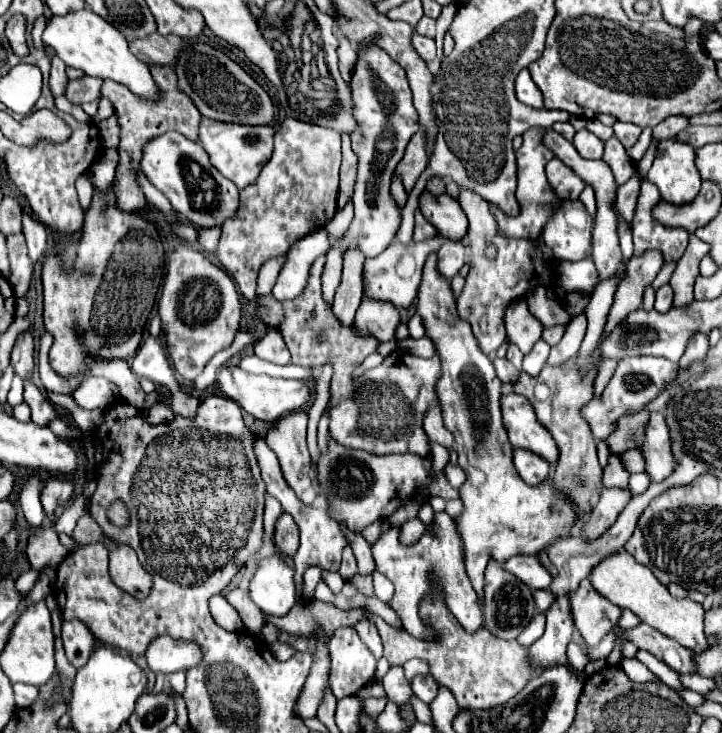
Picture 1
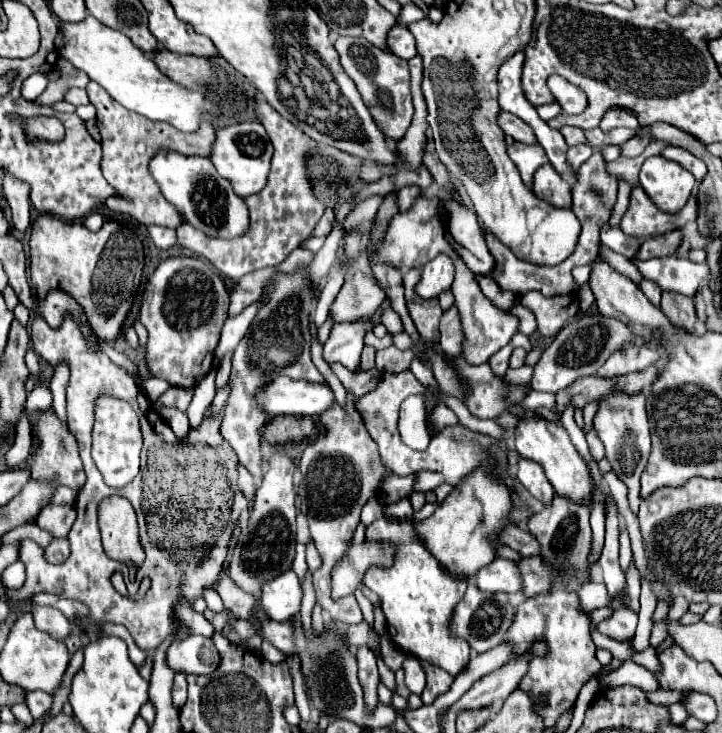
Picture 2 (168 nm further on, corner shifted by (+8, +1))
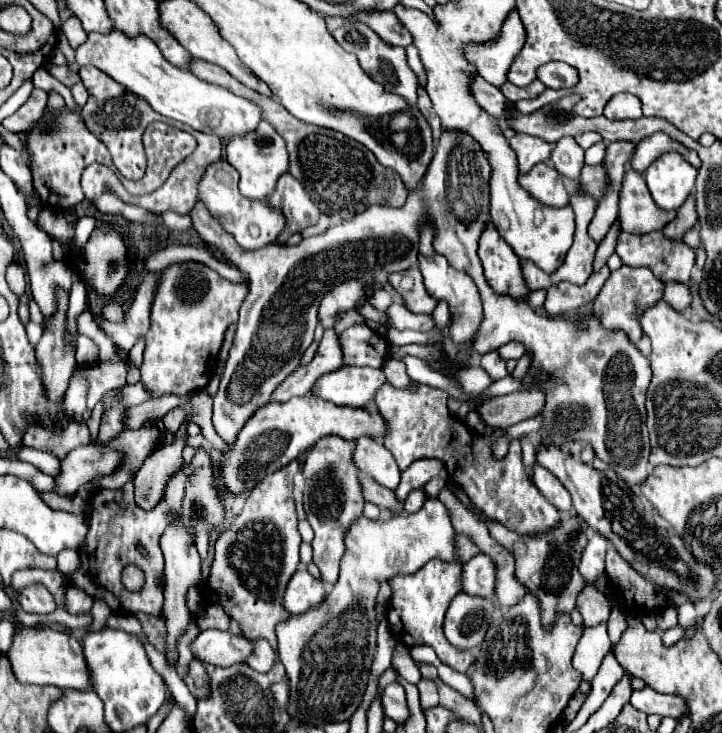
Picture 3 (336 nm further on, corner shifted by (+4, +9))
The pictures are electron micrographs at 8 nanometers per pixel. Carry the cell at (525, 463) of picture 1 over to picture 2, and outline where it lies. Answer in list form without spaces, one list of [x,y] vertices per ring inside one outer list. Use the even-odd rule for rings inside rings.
[[[518,460],[518,472],[516,472],[518,482],[540,502],[550,504],[554,496],[554,488],[550,488],[550,482],[546,476],[542,476],[542,466],[534,464],[532,460]]]

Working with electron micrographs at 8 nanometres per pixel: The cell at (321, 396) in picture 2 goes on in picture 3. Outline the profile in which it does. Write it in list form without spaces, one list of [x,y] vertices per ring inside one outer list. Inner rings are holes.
[[[342,368],[322,376],[314,388],[318,398],[346,406],[368,406],[374,402],[378,388],[386,382],[380,368]]]

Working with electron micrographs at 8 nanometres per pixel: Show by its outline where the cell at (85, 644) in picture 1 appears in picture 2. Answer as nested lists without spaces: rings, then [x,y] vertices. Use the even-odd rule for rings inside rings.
[[[34,606],[32,614],[34,614],[36,626],[42,632],[48,632],[54,640],[64,642],[72,634],[72,624],[70,624],[70,620],[60,610],[48,608],[48,606],[44,606],[44,608]]]

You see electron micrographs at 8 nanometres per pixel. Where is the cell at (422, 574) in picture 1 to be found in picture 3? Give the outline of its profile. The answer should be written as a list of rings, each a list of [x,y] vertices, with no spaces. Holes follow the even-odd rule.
[[[430,560],[416,574],[392,578],[390,586],[392,586],[394,596],[392,596],[390,610],[388,610],[388,622],[390,622],[390,630],[396,636],[396,640],[404,642],[408,648],[418,646],[418,644],[426,644],[426,646],[434,648],[438,658],[444,664],[448,664],[452,670],[466,672],[472,664],[470,650],[456,650],[444,638],[444,632],[442,632],[442,622],[444,622],[444,614],[450,606],[450,600],[462,590],[460,574],[462,574],[460,562]]]

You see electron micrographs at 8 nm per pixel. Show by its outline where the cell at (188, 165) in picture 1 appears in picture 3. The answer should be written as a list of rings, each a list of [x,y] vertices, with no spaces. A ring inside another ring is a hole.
[[[218,160],[212,166],[208,166],[208,170],[198,186],[198,196],[202,196],[204,204],[218,218],[218,222],[224,226],[224,230],[230,232],[236,238],[236,242],[246,250],[262,248],[262,246],[274,242],[280,236],[282,228],[286,226],[286,218],[282,216],[282,212],[278,212],[278,208],[268,208],[266,202],[248,200],[246,196],[240,194],[238,172],[226,160]]]

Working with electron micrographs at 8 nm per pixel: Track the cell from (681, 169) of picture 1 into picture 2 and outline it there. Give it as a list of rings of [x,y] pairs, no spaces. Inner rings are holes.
[[[650,156],[642,164],[640,184],[660,210],[674,214],[686,204],[696,180],[674,160]]]

